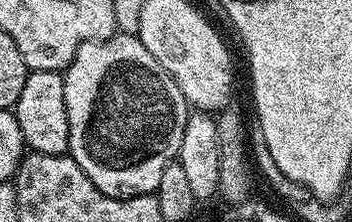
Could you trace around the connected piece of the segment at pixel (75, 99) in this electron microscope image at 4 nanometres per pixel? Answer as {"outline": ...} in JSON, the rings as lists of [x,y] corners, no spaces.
{"outline":[[[115,33],[110,39],[92,39],[75,53],[63,72],[63,101],[67,107],[69,150],[74,161],[91,177],[93,184],[105,195],[116,199],[130,199],[133,195],[152,195],[163,177],[163,169],[181,154],[183,129],[191,114],[189,102],[183,97],[179,85],[147,53],[147,45],[136,35]]]}

